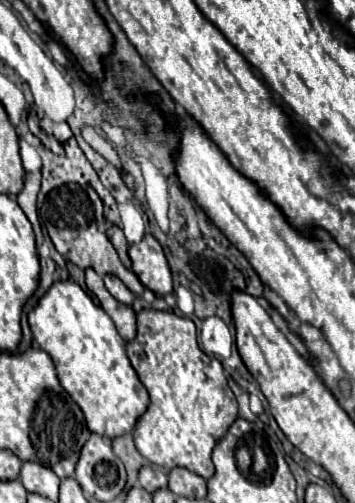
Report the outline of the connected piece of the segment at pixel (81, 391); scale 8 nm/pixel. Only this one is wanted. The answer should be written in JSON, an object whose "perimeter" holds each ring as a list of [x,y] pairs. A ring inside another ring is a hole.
{"perimeter":[[[60,279],[52,283],[52,287],[40,297],[36,307],[28,313],[28,325],[32,329],[34,339],[38,345],[52,357],[56,365],[56,373],[60,379],[60,385],[68,391],[68,395],[80,405],[86,417],[86,425],[92,433],[106,435],[106,437],[118,437],[124,433],[130,433],[134,429],[136,419],[146,411],[148,407],[148,393],[144,385],[140,383],[136,371],[132,369],[124,341],[118,335],[112,319],[106,315],[106,311],[92,301],[92,297],[74,281],[74,279]]]}

